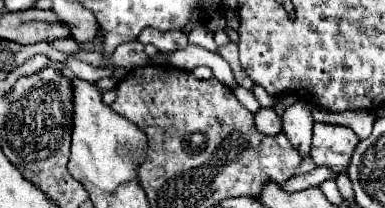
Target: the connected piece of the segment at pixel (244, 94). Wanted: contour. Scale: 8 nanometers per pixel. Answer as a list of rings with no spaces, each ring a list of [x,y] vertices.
[[[235,87],[233,93],[239,97],[239,101],[243,101],[243,105],[251,111],[251,113],[257,113],[261,109],[259,101],[255,99],[255,95],[249,91],[249,89],[243,89],[243,87]]]

